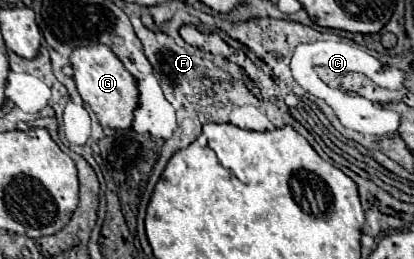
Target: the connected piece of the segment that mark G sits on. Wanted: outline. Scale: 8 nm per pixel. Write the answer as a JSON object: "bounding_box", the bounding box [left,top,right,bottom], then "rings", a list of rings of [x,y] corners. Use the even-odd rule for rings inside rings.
{"bounding_box":[71,44,139,130],"rings":[[[97,44],[97,46],[85,46],[73,50],[71,66],[73,66],[73,80],[77,90],[81,98],[95,112],[101,126],[115,130],[129,128],[133,120],[133,110],[137,108],[139,102],[139,90],[137,90],[137,80],[125,70],[119,58],[107,46]]]}

